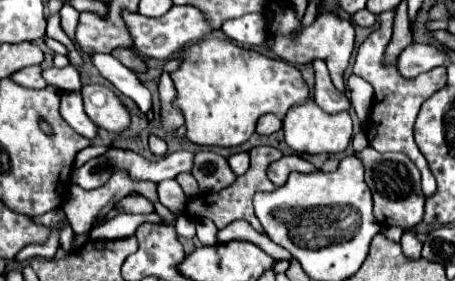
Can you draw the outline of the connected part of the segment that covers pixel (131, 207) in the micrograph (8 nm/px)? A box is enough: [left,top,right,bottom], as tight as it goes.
[115,195,155,215]

